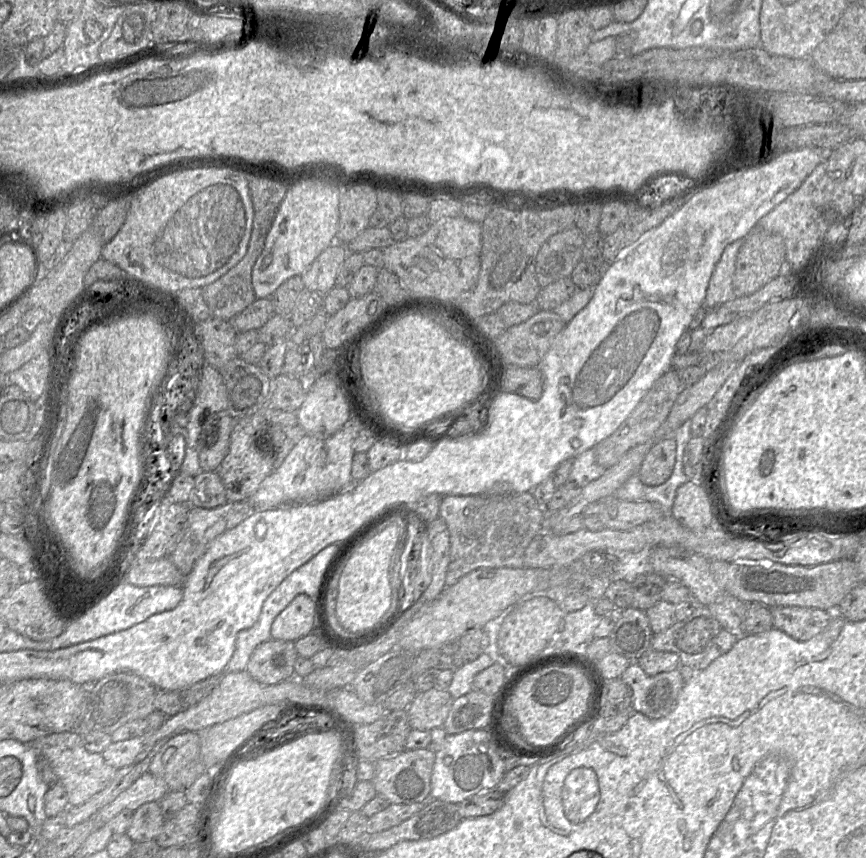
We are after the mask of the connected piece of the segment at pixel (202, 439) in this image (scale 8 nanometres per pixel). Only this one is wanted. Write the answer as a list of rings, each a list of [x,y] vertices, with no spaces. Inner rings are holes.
[[[227,412],[211,414],[207,422],[214,428],[204,428],[198,438],[198,457],[201,471],[213,472],[228,453],[230,435],[235,425]]]

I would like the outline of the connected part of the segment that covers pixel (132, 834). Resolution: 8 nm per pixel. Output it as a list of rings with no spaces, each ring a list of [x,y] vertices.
[[[159,801],[149,802],[134,811],[126,834],[133,842],[155,840],[164,822]]]

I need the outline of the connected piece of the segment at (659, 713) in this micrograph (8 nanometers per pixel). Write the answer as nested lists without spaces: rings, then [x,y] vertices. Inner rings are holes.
[[[631,661],[620,679],[632,690],[632,710],[651,719],[668,715],[675,707],[685,682],[679,669],[648,675]]]

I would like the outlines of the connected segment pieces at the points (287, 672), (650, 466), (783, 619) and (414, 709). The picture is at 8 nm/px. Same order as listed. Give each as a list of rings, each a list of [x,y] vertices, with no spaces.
[[[270,639],[254,649],[246,671],[261,684],[278,684],[295,678],[297,658],[295,642]]]
[[[666,436],[648,451],[637,475],[643,484],[658,486],[669,479],[673,472],[676,458],[676,440]]]
[[[772,607],[770,611],[773,627],[798,641],[807,641],[822,632],[833,613],[808,607]]]
[[[436,687],[418,693],[406,710],[411,729],[431,731],[443,727],[453,700],[448,690]]]

